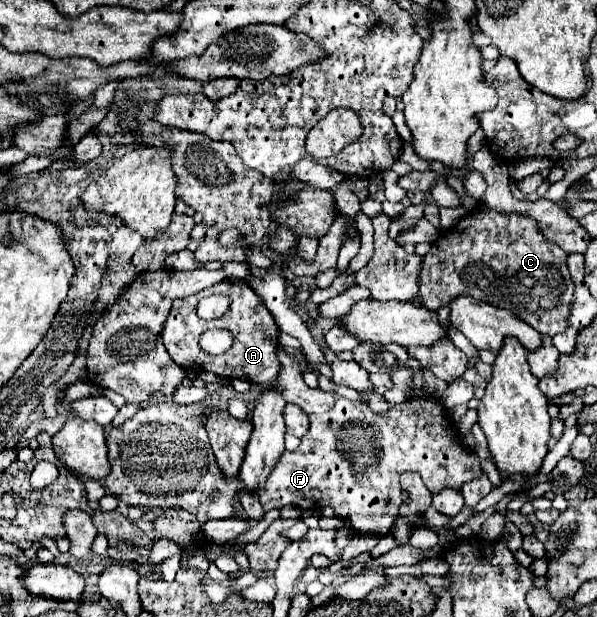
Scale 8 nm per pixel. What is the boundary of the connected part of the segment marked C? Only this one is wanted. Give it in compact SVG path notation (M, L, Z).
M481 205L431 243L431 251L423 255L421 263L419 293L431 311L449 305L459 295L471 295L509 309L539 333L555 335L567 327L565 317L575 289L565 261L567 253L547 241L533 219L497 213Z

